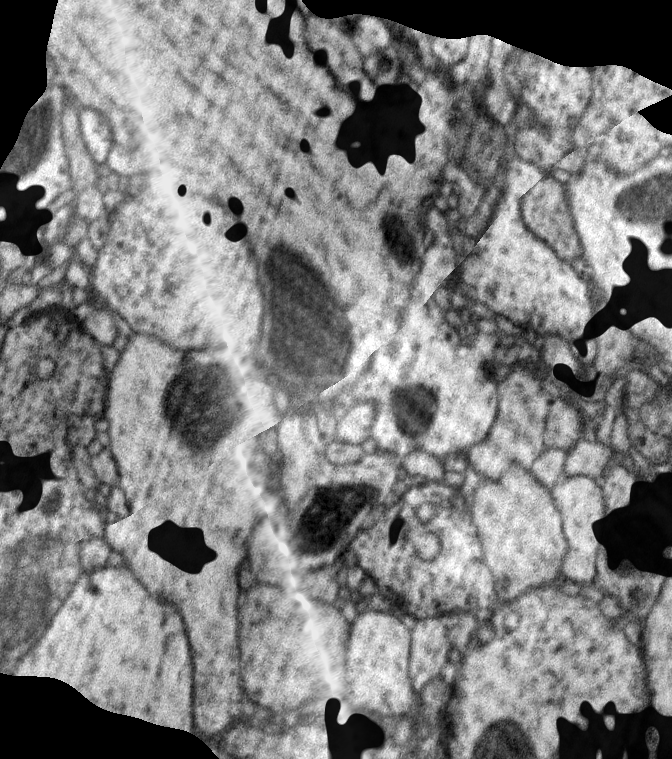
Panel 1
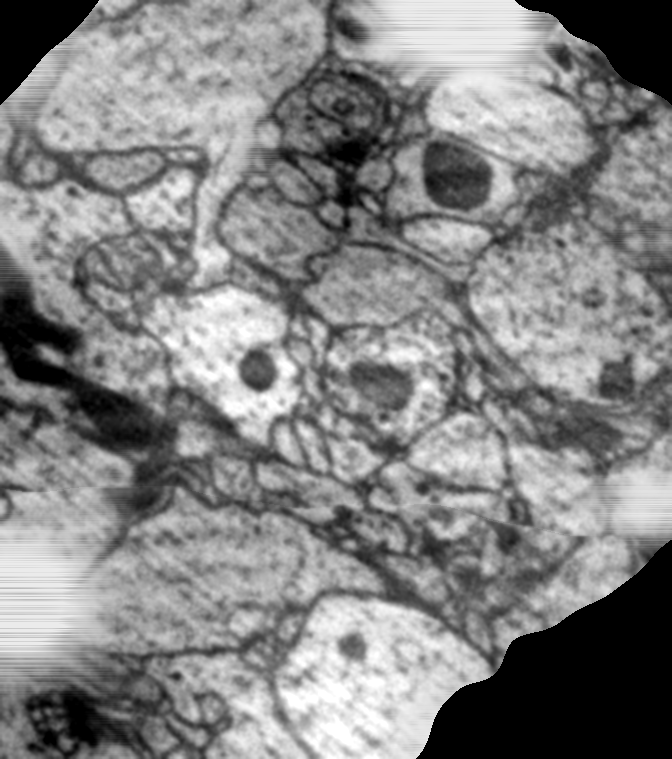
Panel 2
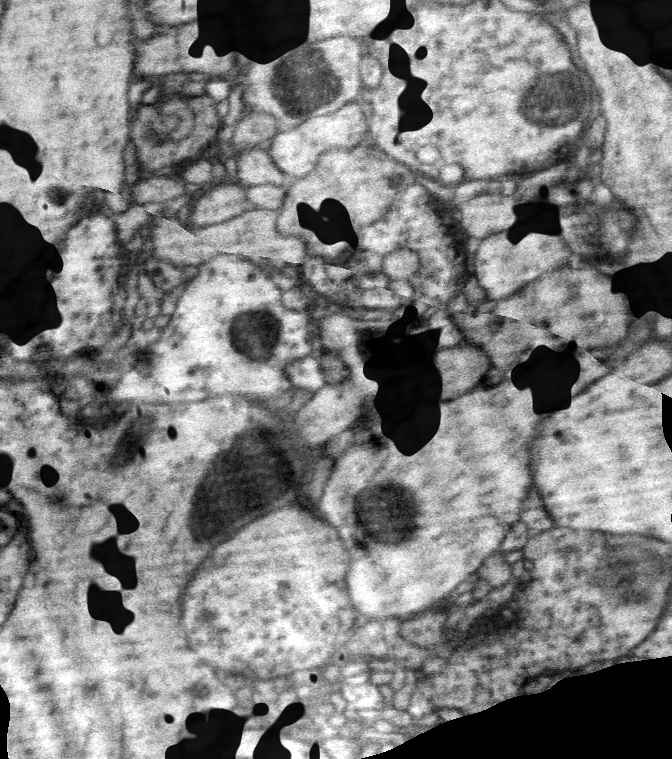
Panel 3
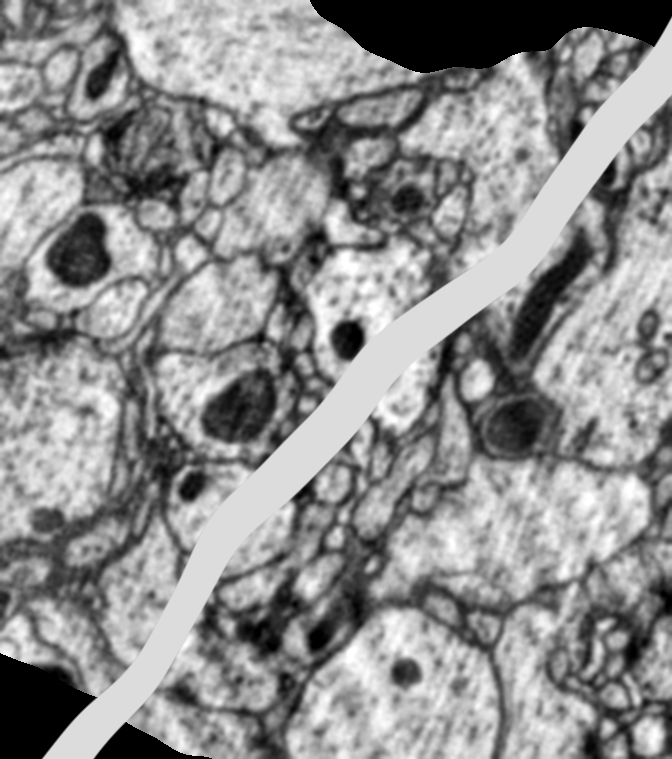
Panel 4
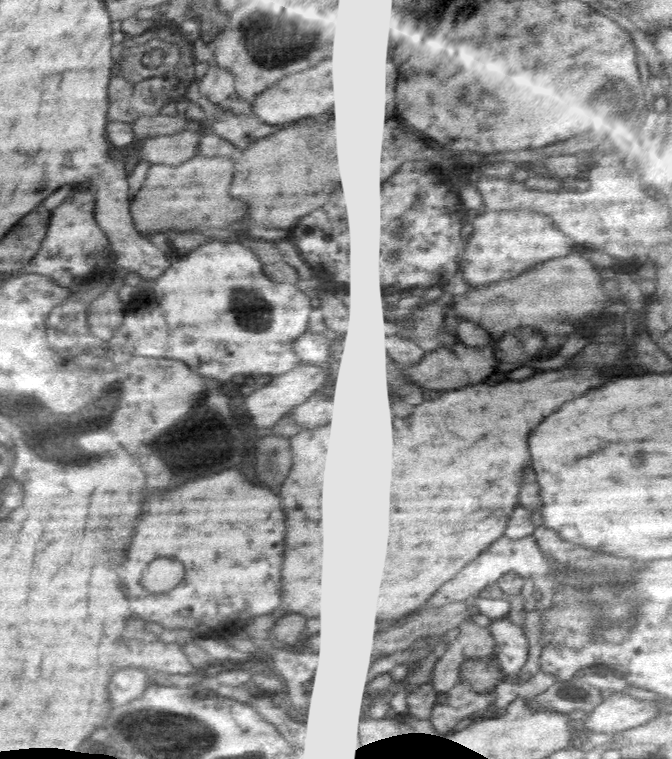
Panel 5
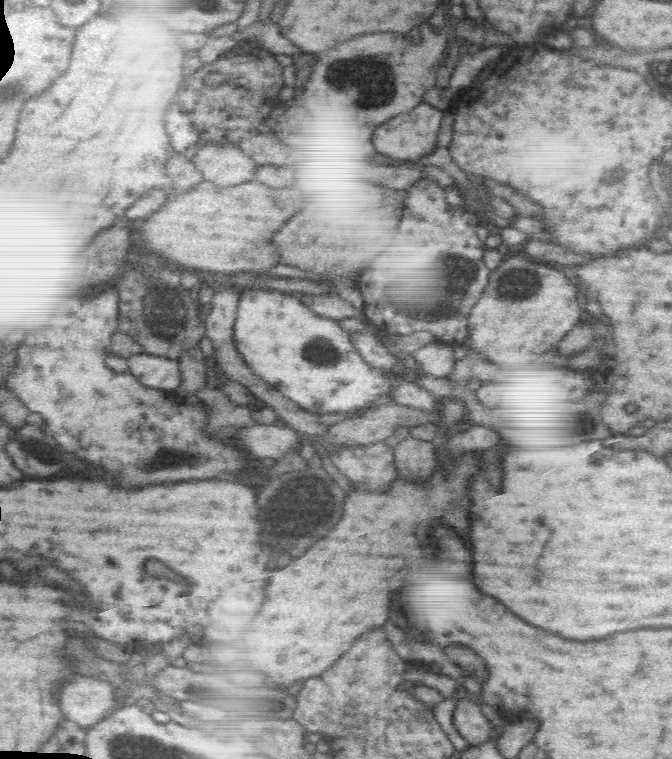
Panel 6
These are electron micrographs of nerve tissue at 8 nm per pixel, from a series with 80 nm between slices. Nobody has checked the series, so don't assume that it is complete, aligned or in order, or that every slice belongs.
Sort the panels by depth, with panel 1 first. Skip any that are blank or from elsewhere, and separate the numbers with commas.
1, 3, 5, 2, 4, 6

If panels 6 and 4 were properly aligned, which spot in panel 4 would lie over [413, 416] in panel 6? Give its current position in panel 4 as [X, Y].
[395, 483]

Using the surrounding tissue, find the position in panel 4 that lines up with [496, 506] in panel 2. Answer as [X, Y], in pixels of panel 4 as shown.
[226, 593]

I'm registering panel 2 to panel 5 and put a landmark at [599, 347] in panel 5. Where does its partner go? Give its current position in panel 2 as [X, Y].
[441, 581]

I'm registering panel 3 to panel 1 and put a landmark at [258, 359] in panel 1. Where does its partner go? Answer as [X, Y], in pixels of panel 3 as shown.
[308, 496]

